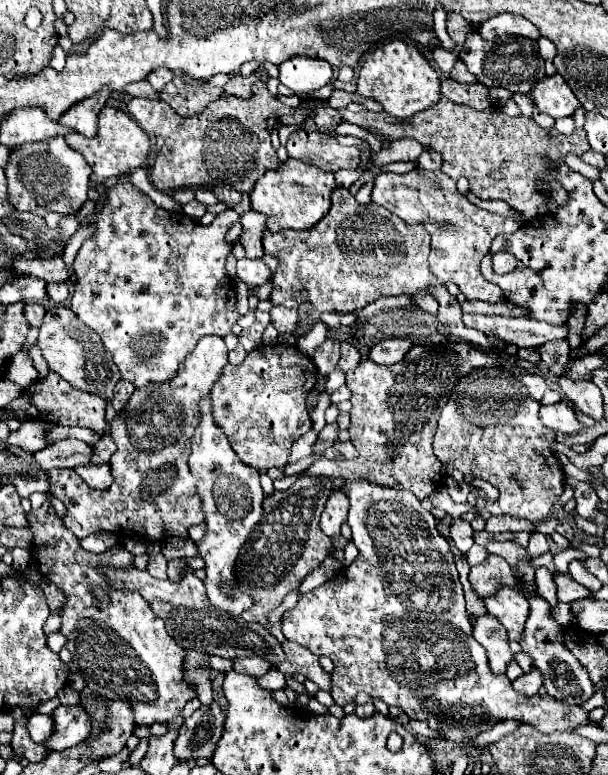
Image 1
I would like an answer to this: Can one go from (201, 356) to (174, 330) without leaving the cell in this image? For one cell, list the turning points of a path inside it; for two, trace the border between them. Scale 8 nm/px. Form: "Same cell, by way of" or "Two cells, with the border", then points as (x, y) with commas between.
Two cells, with the border (151, 384), (164, 383), (165, 380), (176, 376), (180, 365), (194, 351), (201, 338), (217, 333), (222, 334)

